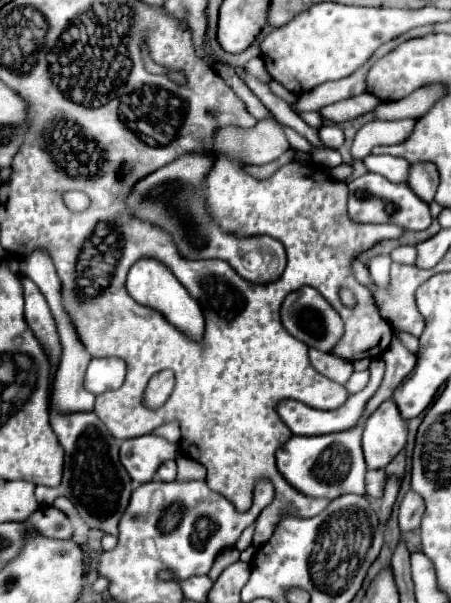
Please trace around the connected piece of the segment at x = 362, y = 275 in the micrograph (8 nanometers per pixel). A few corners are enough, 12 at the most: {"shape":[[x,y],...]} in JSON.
{"shape":[[354,261],[352,269],[358,283],[366,285],[372,293],[372,301],[378,309],[374,299],[374,281],[362,261]]}

